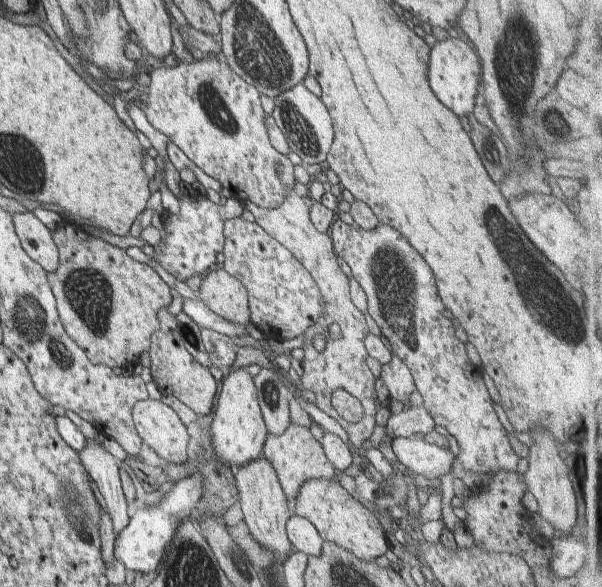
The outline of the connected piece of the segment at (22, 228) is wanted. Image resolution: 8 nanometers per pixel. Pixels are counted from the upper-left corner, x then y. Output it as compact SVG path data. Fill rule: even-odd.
M32 212L14 213L12 216L16 234L28 256L47 273L56 272L60 259L52 232Z

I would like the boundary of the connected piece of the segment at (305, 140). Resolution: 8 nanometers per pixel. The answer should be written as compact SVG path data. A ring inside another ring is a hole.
M302 82L302 84L298 83L298 86L282 92L280 96L276 96L274 102L276 102L274 110L278 110L278 104L280 104L280 116L284 120L284 134L290 142L292 152L302 154L302 158L306 162L327 160L335 132L330 113L326 110L326 105L322 102L321 97L312 94Z

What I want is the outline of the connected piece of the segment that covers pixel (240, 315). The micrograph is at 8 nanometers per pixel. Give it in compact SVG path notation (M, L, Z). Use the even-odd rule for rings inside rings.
M217 265L200 280L198 300L211 312L232 324L246 325L250 319L249 296L244 283Z

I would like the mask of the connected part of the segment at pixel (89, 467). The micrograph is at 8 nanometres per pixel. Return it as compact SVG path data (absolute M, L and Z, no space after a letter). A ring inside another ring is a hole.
M90 439L87 442L86 447L78 451L78 458L87 474L96 482L100 494L104 496L113 533L117 537L129 524L128 505L119 476L120 461L115 459L103 444Z

